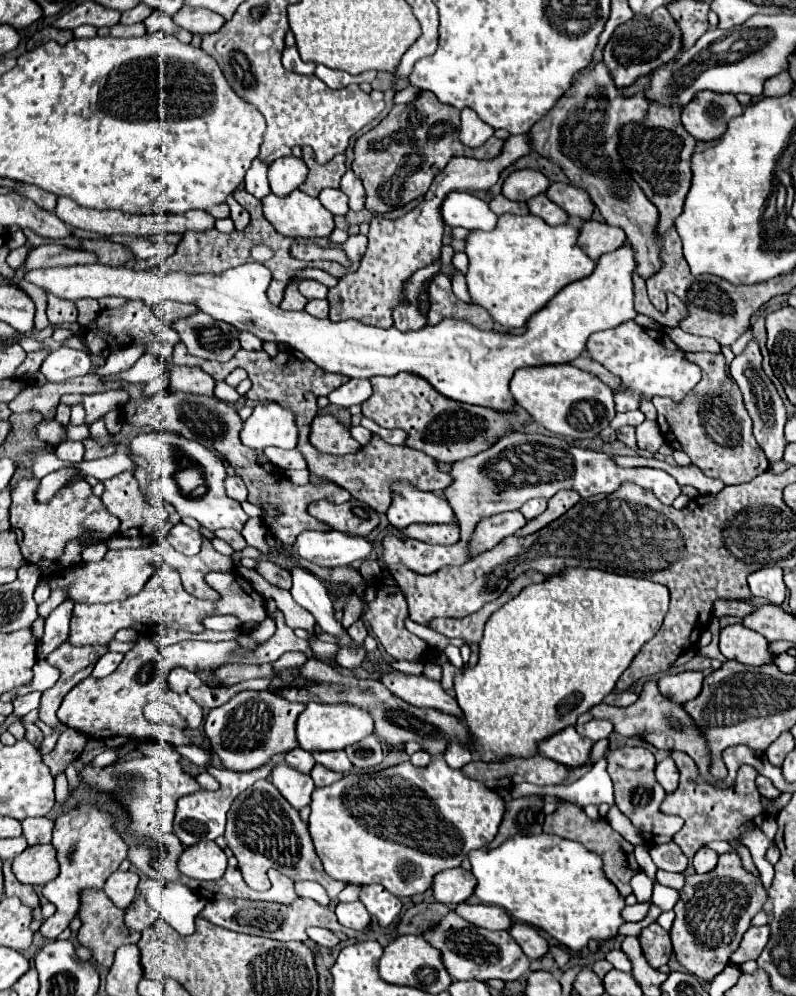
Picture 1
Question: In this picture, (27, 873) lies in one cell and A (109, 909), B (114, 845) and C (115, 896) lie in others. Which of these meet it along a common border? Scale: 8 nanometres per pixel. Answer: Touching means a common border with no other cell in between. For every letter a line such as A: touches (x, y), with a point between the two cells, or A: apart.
A: apart
B: touches (57, 862)
C: apart

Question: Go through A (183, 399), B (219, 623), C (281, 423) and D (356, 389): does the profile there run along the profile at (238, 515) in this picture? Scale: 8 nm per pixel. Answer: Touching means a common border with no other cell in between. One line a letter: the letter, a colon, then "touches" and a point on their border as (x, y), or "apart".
A: touches (189, 439)
B: apart
C: apart
D: apart

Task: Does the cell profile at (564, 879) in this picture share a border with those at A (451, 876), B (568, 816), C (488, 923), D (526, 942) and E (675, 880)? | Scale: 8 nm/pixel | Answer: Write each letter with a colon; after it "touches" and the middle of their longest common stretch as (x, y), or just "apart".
A: touches (476, 880)
B: touches (593, 852)
C: touches (501, 908)
D: touches (529, 924)
E: apart

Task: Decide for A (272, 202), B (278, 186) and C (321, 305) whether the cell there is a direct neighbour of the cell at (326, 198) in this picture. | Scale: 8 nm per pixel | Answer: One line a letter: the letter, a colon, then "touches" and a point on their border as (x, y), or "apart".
A: touches (325, 207)
B: apart
C: apart

